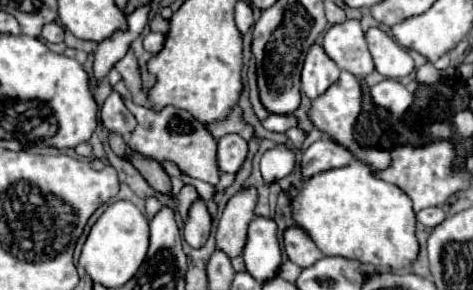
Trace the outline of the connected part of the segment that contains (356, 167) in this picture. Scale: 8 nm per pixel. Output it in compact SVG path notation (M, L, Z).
M353 159L347 167L323 171L319 175L305 179L301 187L291 185L289 189L291 211L295 227L301 227L325 257L357 259L361 263L369 263L381 269L399 271L409 267L419 255L419 243L415 237L415 213L411 199L399 187L375 177L375 171L377 169L373 165L361 159Z

